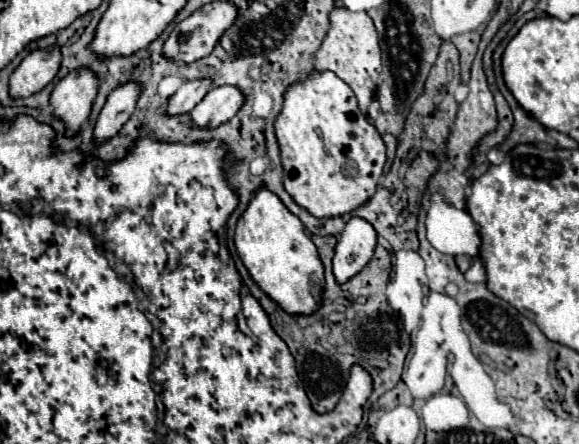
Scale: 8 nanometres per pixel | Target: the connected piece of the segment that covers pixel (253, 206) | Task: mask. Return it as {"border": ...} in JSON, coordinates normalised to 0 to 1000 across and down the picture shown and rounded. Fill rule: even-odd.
{"border":[[[446,421],[408,507],[408,561],[435,628],[497,705],[542,705],[556,678],[560,601],[546,552],[511,484],[484,457],[484,444]]]}

